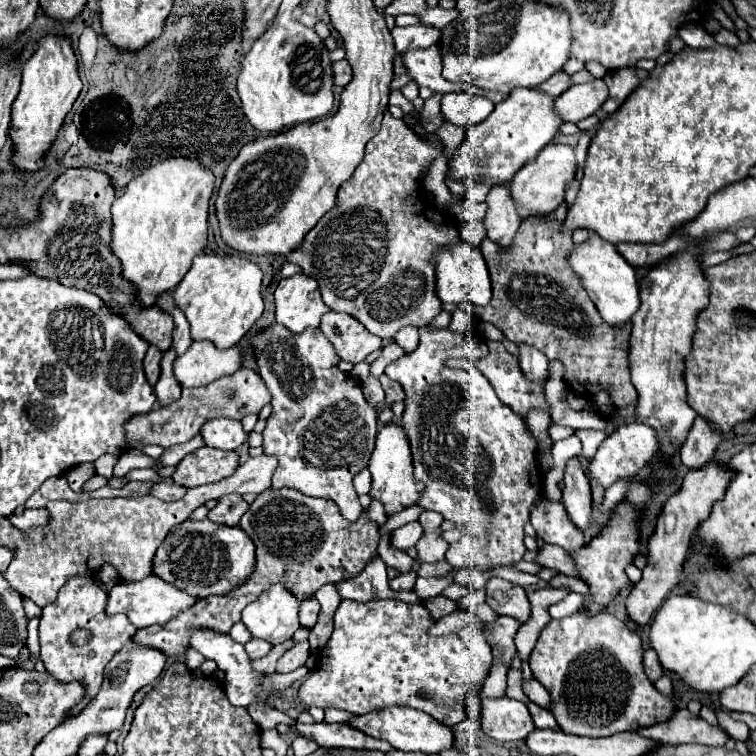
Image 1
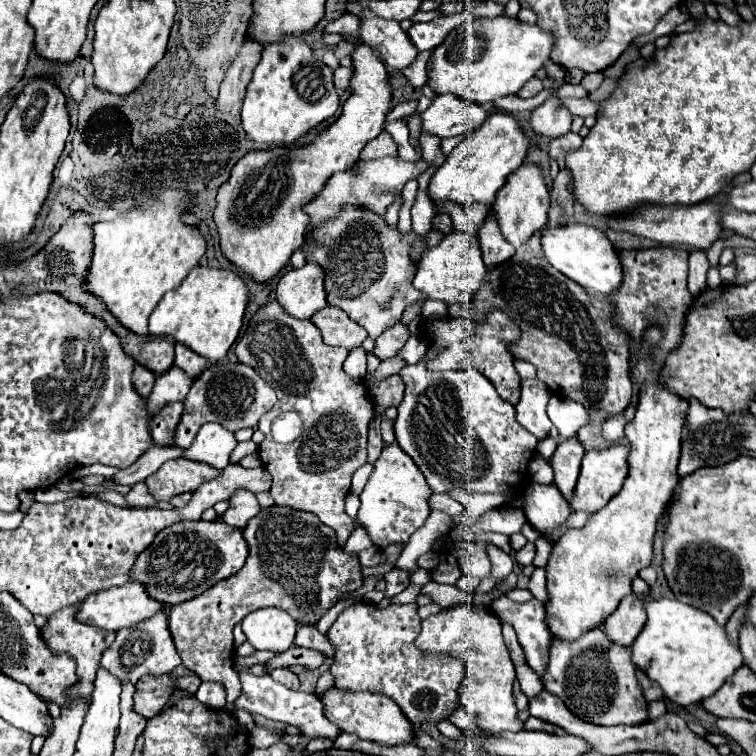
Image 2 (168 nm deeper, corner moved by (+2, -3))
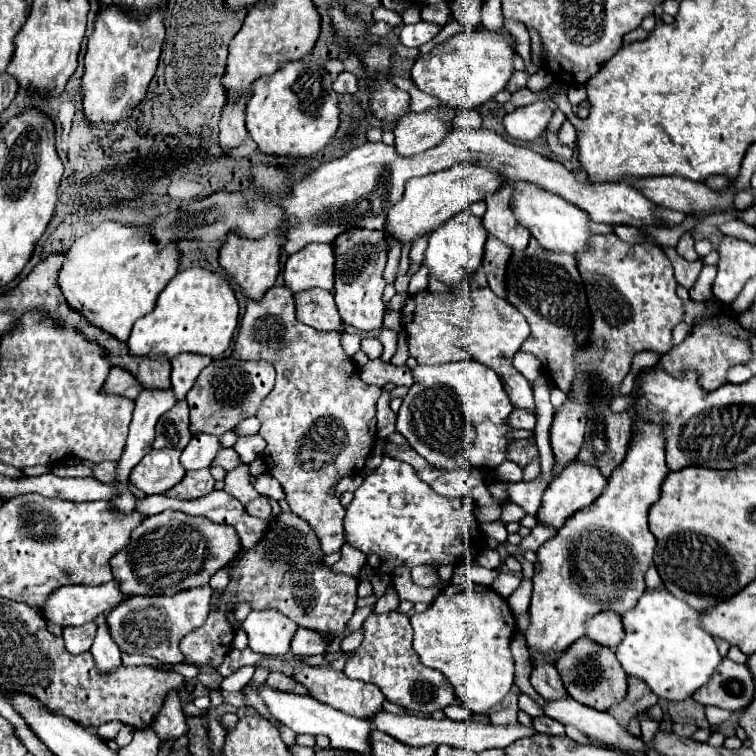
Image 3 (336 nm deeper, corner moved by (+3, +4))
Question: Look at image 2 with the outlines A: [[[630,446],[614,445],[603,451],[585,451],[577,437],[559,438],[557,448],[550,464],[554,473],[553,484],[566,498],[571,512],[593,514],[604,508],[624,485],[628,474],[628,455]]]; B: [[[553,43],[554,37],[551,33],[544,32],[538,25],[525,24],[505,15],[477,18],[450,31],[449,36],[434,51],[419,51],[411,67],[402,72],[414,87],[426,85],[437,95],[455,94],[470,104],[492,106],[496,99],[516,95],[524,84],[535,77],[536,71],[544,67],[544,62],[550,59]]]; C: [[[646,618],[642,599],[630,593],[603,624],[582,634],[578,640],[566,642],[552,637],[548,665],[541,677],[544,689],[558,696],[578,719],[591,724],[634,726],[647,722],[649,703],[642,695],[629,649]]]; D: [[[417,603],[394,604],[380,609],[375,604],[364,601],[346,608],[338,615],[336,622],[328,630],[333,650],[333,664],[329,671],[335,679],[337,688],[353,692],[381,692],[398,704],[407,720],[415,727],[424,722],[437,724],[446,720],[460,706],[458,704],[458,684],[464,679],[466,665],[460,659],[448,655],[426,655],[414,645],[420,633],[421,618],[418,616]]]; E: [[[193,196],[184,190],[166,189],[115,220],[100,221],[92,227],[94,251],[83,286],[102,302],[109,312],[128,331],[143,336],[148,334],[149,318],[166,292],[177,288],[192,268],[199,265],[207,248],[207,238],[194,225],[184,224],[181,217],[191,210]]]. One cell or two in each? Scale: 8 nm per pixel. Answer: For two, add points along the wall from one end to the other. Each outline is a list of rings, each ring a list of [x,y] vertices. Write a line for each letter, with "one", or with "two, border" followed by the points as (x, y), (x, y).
A: two, border (585, 451), (581, 459), (572, 497), (567, 500)
B: two, border (431, 51), (426, 63), (425, 84)
C: two, border (600, 625), (601, 630), (611, 642), (628, 647)
D: one
E: one

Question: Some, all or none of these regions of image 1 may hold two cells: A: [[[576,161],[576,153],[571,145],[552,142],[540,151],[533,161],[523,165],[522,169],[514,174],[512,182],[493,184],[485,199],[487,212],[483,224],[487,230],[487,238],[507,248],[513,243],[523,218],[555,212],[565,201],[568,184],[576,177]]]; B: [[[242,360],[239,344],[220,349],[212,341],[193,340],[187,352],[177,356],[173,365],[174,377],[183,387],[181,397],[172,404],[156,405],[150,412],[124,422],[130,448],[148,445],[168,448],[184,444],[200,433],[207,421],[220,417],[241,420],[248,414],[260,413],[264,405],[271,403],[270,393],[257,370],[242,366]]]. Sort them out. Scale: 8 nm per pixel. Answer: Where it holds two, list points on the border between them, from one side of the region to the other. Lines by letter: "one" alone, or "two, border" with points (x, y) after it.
A: two, border (511, 182), (510, 192), (522, 218)
B: two, border (242, 366), (231, 374), (220, 376), (203, 386), (185, 386), (183, 388)

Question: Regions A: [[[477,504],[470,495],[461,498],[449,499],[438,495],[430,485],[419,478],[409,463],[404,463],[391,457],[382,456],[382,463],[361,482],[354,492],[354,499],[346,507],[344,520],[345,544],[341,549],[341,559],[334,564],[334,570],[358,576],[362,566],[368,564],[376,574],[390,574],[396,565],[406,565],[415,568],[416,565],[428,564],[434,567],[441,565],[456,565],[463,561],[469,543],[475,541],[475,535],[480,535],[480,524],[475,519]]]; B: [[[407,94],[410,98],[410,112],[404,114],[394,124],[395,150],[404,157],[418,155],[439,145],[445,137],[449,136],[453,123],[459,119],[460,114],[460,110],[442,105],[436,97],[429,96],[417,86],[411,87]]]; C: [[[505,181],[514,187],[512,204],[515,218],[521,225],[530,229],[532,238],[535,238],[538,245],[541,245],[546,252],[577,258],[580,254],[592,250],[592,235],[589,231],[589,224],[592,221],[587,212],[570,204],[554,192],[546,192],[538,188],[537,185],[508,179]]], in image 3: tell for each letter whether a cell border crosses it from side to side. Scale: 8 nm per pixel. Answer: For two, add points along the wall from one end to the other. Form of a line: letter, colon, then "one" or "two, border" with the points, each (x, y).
A: two, border (345, 542), (356, 546), (366, 557), (367, 563)
B: two, border (441, 105), (431, 106), (421, 111), (410, 110)
C: one

